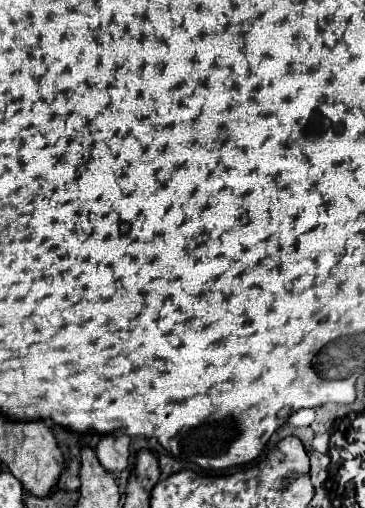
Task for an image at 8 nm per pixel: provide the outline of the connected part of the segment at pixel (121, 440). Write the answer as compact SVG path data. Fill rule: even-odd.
M102 436L96 456L104 470L118 476L130 462L130 436Z

